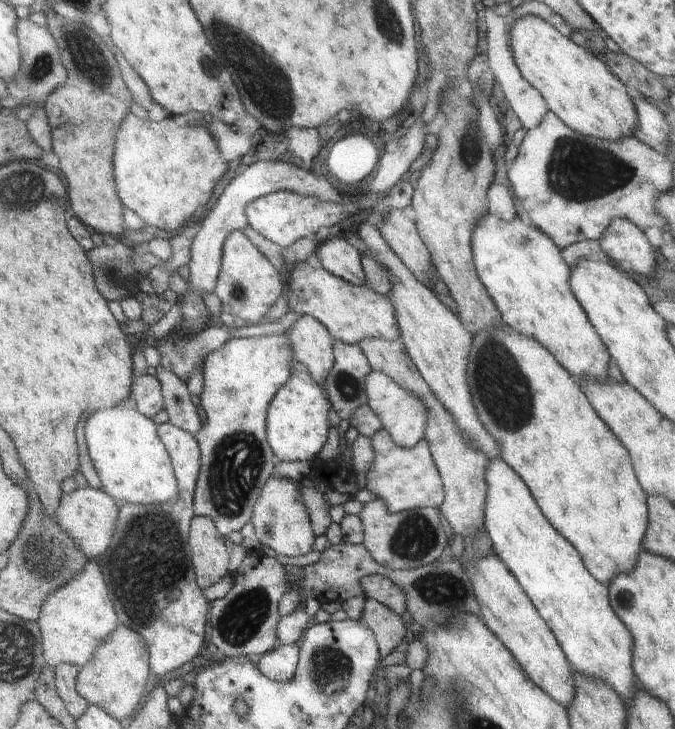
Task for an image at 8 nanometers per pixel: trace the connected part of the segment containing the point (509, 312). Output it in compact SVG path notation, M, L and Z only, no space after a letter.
M488 212L477 220L473 228L473 263L482 284L492 297L499 310L500 320L523 335L540 341L559 360L564 368L578 381L582 377L608 379L609 349L601 339L580 301L574 296L571 284L568 284L568 266L560 256L557 244L536 227L526 225L518 216L504 220Z

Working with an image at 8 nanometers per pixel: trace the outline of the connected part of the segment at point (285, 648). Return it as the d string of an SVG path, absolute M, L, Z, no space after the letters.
M277 644L276 648L255 660L258 668L272 681L290 681L297 669L300 645Z

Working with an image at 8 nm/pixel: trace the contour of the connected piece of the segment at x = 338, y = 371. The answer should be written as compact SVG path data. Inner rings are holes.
M336 339L332 343L334 362L325 380L327 395L336 414L349 420L358 407L368 404L365 380L372 374L372 366L359 343L349 345Z

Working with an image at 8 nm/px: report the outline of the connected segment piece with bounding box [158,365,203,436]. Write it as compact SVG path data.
M160 365L158 369L158 377L165 392L169 422L199 436L203 429L202 418L198 414L198 406L194 404L187 382L174 369L164 365Z

